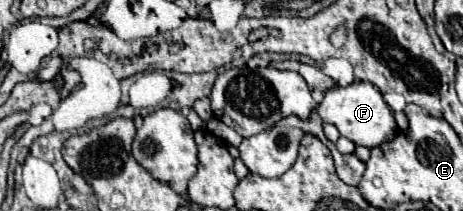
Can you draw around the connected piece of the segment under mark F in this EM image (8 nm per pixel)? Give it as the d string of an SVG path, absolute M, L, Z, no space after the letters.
M354 81L348 87L334 87L326 91L324 101L318 105L318 113L324 123L336 125L340 135L350 139L354 145L374 147L374 145L394 139L398 133L392 109L382 99L382 93L368 81Z

